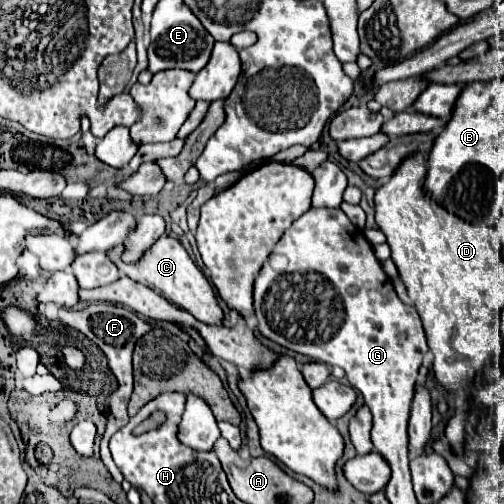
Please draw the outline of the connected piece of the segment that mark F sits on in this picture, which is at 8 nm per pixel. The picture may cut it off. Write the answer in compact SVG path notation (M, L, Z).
M90 304L86 306L84 310L72 310L72 308L60 308L58 312L58 318L68 324L70 328L82 332L86 338L90 338L108 358L108 366L112 370L112 374L116 376L118 380L118 388L112 392L110 396L110 412L108 412L108 424L106 424L106 432L102 436L102 442L100 442L100 456L106 464L106 468L110 470L112 478L116 482L122 482L122 472L116 468L112 456L110 456L110 450L108 450L108 440L110 436L120 430L122 424L128 422L128 414L126 414L126 406L128 406L128 400L130 400L130 394L132 394L132 350L134 350L134 344L136 340L146 334L146 330L150 330L150 326L138 318L130 308L126 306L116 306L116 304Z

